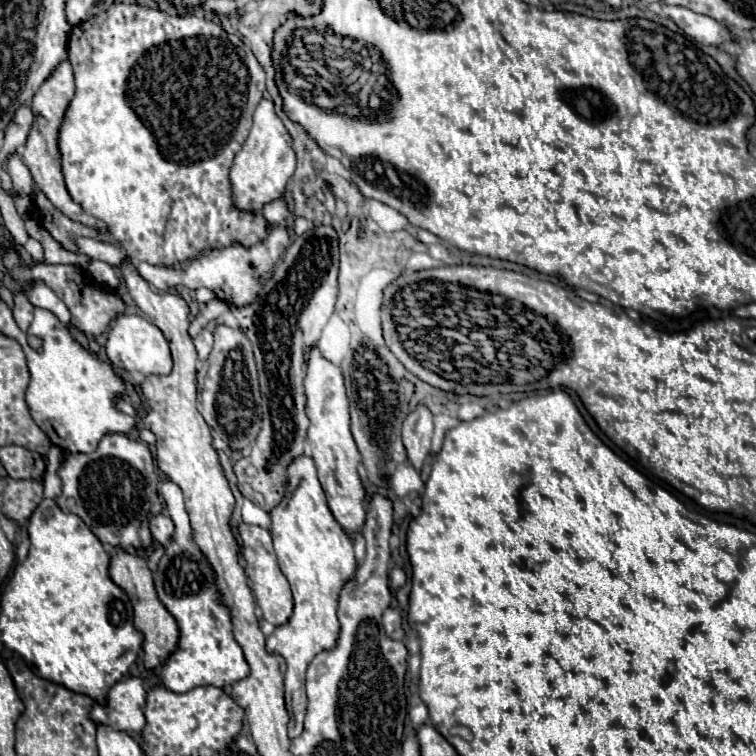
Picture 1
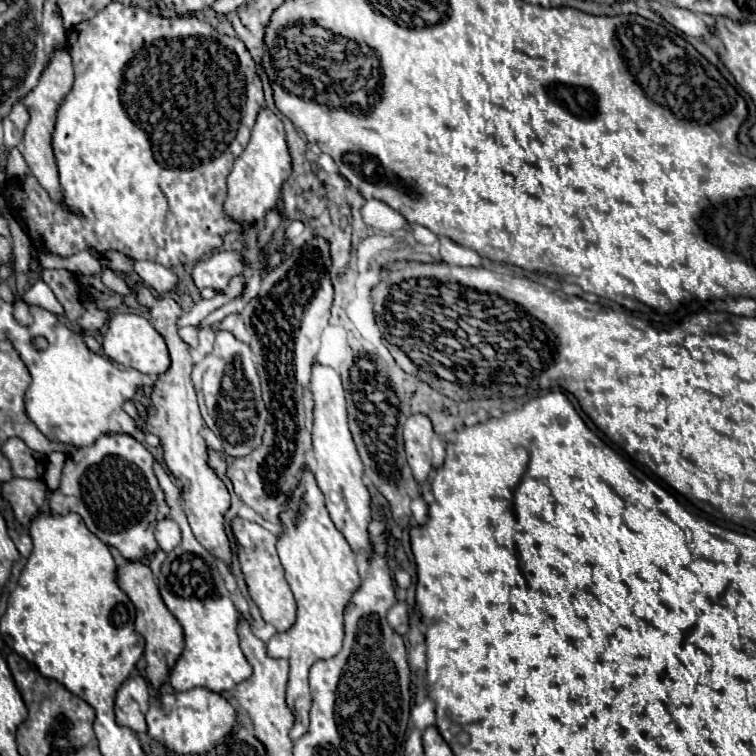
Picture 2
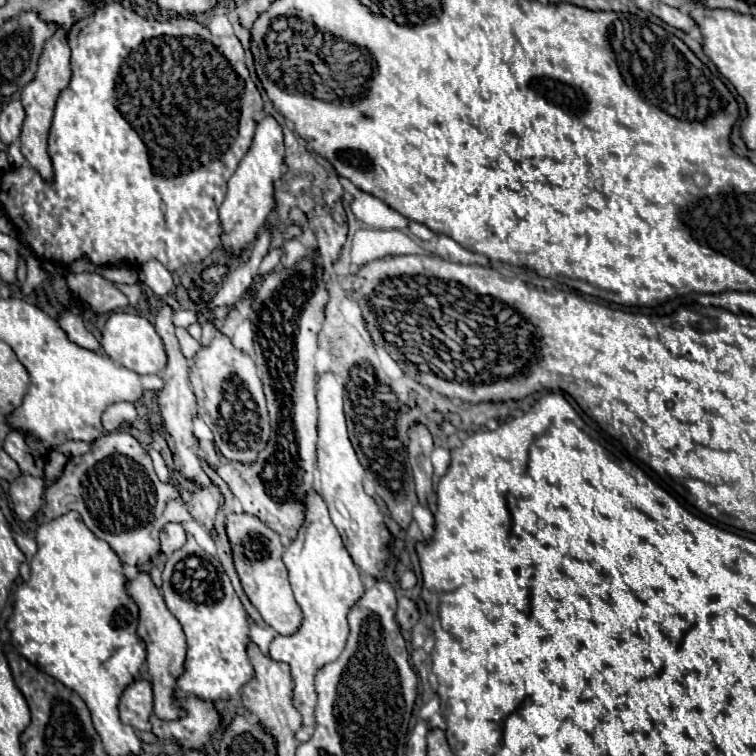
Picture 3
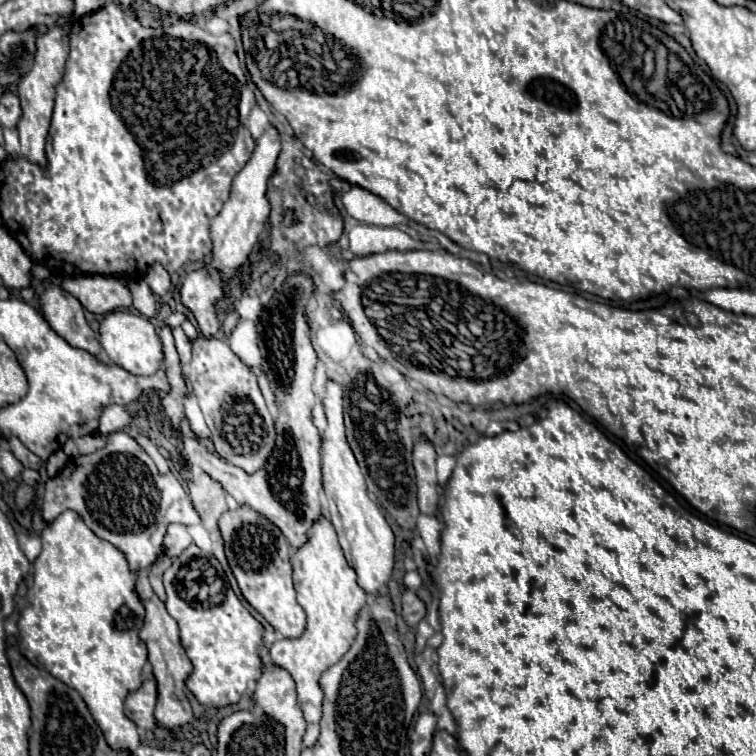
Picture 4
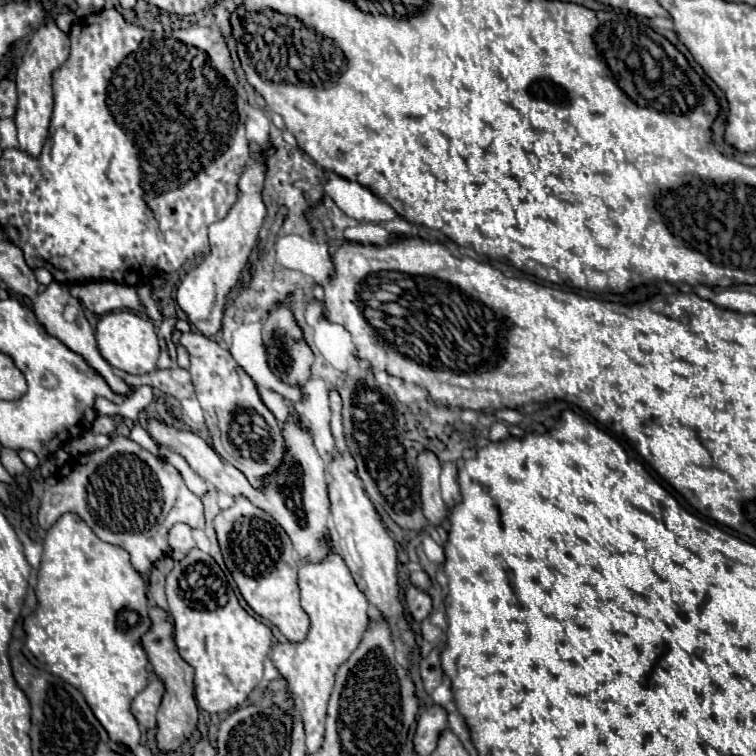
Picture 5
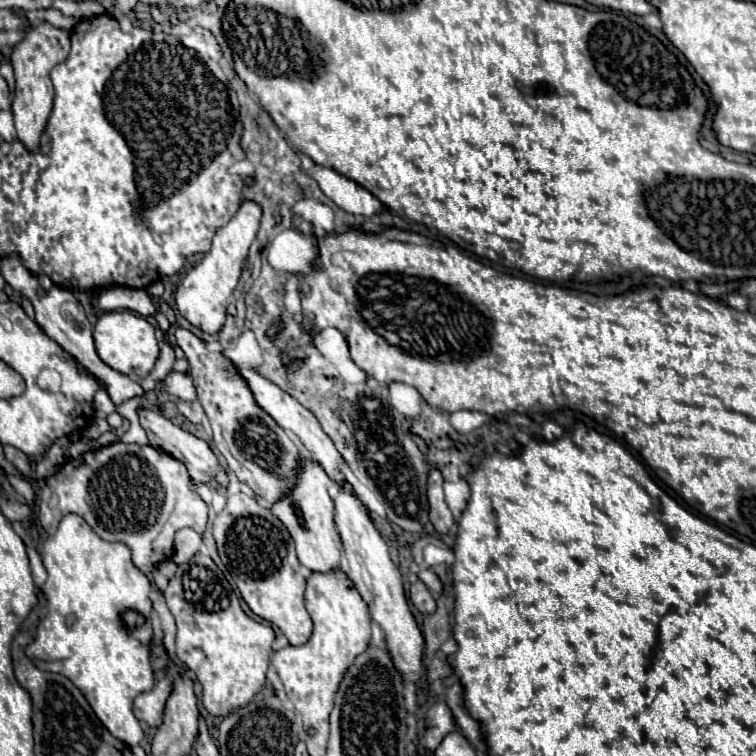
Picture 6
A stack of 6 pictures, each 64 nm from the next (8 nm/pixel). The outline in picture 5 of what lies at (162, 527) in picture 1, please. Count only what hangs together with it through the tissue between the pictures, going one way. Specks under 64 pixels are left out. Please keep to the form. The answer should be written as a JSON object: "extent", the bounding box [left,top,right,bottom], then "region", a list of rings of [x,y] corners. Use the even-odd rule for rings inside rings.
{"extent":[168,524,196,562],"region":[[[176,524],[168,534],[172,560],[180,562],[192,548],[196,548],[196,540],[192,536],[192,528],[186,524]]]}

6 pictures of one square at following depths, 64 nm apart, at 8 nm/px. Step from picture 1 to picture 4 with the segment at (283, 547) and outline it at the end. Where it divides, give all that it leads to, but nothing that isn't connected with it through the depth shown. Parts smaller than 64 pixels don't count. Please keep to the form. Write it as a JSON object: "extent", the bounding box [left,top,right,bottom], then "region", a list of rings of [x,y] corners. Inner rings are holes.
{"extent":[270,518,366,746],"region":[[[322,518],[312,526],[310,540],[304,548],[294,550],[292,554],[294,566],[294,588],[298,592],[298,604],[304,608],[308,616],[306,630],[296,640],[278,640],[270,648],[272,662],[290,672],[296,682],[298,704],[306,718],[306,734],[304,746],[314,746],[320,736],[320,718],[322,718],[322,700],[324,690],[320,686],[322,674],[350,650],[352,642],[356,640],[356,620],[360,610],[366,606],[366,592],[360,590],[356,584],[356,574],[348,566],[342,548],[338,544],[336,532],[332,524]]]}

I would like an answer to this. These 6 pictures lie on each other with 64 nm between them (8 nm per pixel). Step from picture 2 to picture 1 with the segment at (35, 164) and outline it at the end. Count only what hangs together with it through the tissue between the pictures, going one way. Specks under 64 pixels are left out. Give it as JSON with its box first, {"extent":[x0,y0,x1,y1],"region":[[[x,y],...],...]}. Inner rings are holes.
{"extent":[22,60,104,228],"region":[[[62,60],[54,72],[44,80],[44,84],[38,88],[38,92],[34,94],[34,98],[28,102],[30,110],[34,112],[34,124],[30,128],[30,134],[28,134],[28,140],[24,144],[24,150],[22,150],[22,160],[24,164],[28,166],[28,170],[32,172],[32,178],[36,182],[36,186],[48,196],[48,200],[58,208],[62,210],[68,218],[72,220],[78,220],[86,226],[96,226],[96,228],[104,228],[104,224],[100,224],[100,220],[92,218],[92,216],[86,216],[82,212],[82,208],[72,202],[72,198],[68,196],[68,190],[64,186],[64,178],[62,178],[62,172],[60,172],[60,154],[58,154],[58,128],[60,128],[60,122],[62,122],[62,116],[64,116],[64,110],[68,106],[68,102],[72,100],[74,96],[74,74],[72,74],[72,64],[68,60]]]}

